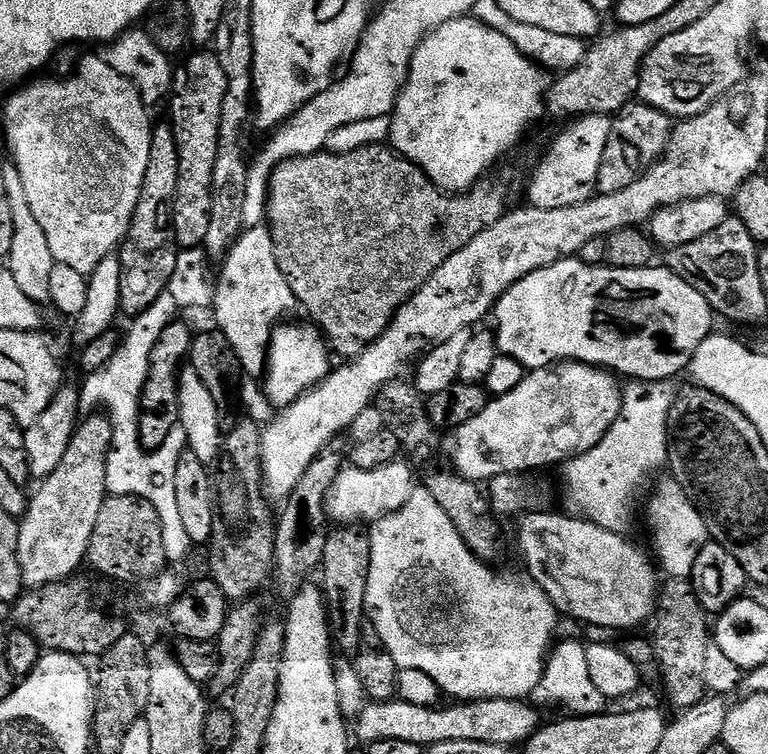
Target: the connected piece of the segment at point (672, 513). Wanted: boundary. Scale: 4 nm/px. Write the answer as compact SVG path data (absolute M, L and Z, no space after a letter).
M665 478L660 489L652 496L648 504L648 528L652 531L652 544L656 547L655 559L660 559L659 567L669 573L674 580L688 580L692 567L698 558L702 545L709 539L708 527L702 514L690 502L690 498L678 486L678 482Z

